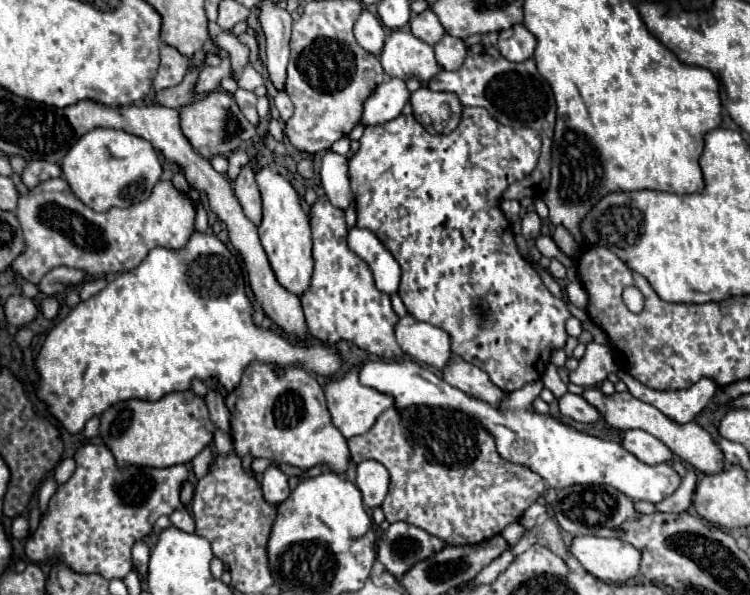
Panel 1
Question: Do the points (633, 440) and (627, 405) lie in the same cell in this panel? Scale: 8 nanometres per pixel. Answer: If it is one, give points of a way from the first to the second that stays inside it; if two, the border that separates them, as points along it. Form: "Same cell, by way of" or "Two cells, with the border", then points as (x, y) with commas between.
Two cells, with the border (622, 433), (632, 429), (647, 431), (656, 439), (660, 439), (675, 455), (675, 459)

